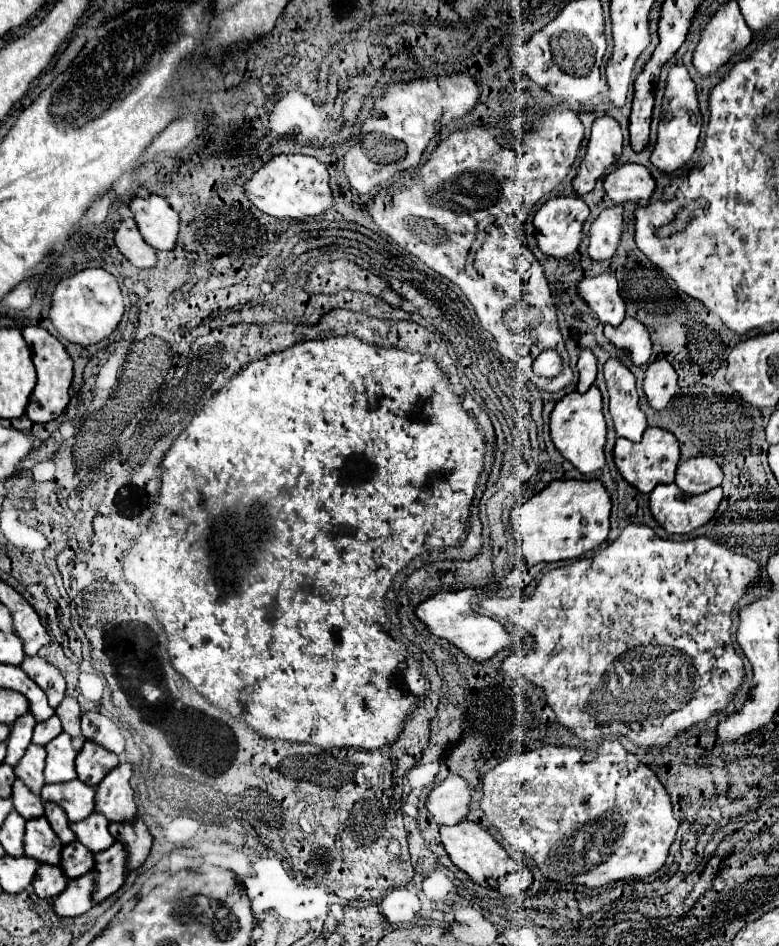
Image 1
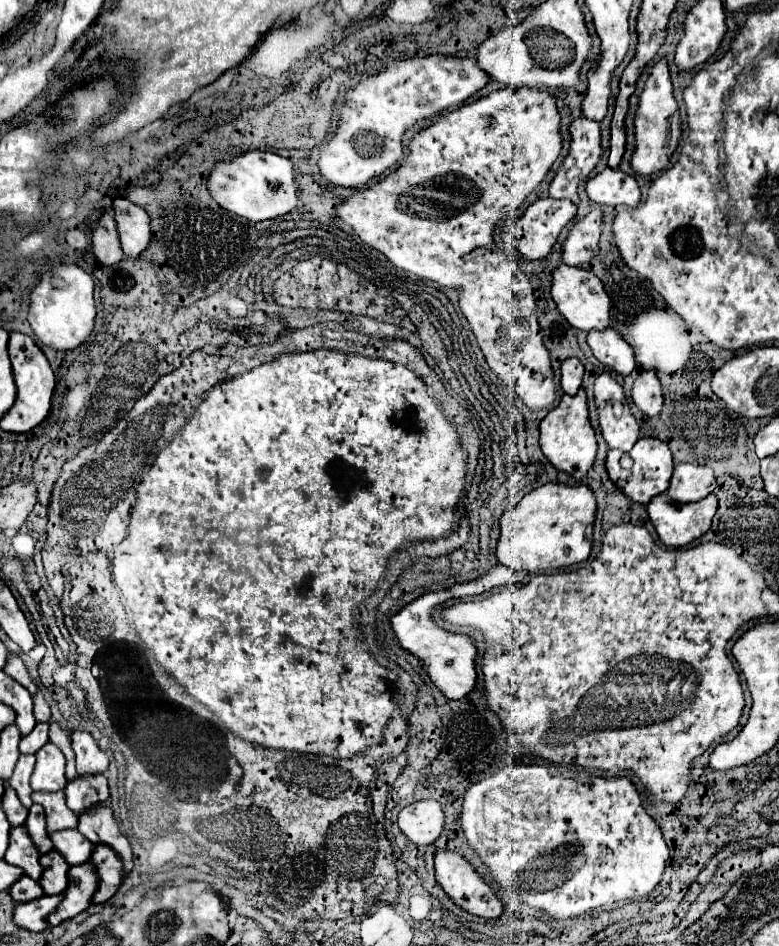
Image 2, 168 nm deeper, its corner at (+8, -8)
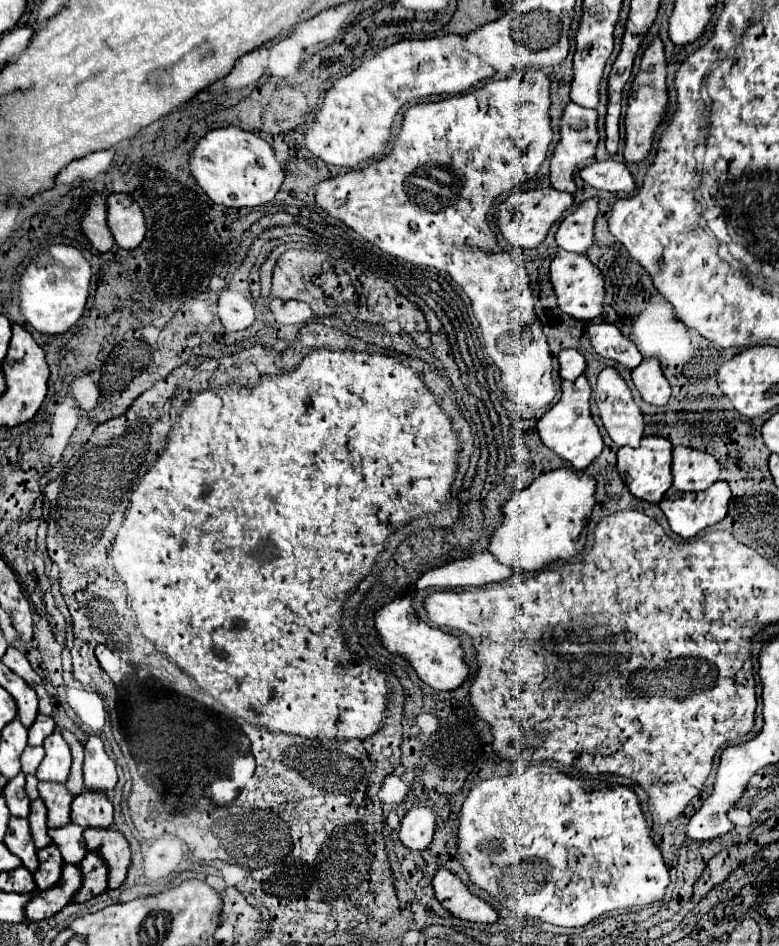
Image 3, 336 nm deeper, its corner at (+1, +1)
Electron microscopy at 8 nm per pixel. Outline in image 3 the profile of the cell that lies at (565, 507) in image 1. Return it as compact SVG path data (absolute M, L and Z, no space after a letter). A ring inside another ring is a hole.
M559 468L541 474L531 486L515 492L503 506L503 522L493 532L489 552L519 570L539 570L551 562L577 556L585 548L581 532L595 506L597 482L585 474Z

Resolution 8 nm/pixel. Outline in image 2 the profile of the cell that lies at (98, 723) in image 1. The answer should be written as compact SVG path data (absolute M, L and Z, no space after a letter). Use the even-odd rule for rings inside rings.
M74 731L72 733L72 749L76 753L76 767L78 775L98 775L106 773L108 769L108 757L106 753L96 745L94 737L86 731Z

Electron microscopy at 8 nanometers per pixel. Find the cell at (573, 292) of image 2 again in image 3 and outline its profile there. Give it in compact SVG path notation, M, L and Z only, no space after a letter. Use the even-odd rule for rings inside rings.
M559 250L551 262L551 284L553 284L553 290L557 294L557 306L565 314L573 316L575 320L589 322L589 320L603 314L605 280L603 280L601 270L595 264L591 264L585 254Z

